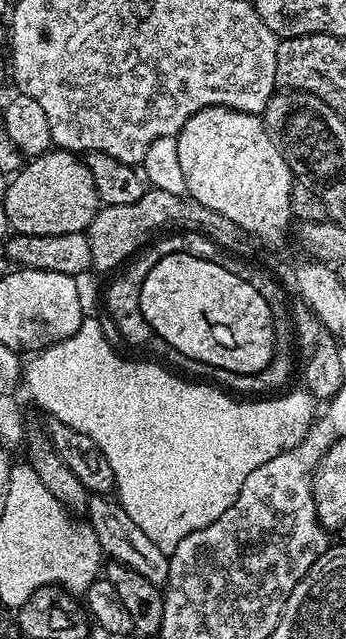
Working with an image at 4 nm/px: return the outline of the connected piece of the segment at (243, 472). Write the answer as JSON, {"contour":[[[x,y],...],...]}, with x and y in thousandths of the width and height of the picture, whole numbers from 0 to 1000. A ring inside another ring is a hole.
{"contour":[[[257,495],[237,496],[228,513],[199,529],[130,543],[87,560],[95,562],[66,573],[66,599],[87,620],[133,642],[142,654],[168,654],[286,695],[286,707],[321,726],[335,784],[477,869],[517,858],[529,839],[552,839],[552,833],[575,833],[575,826],[598,826],[598,820],[633,814],[679,789],[702,751],[749,726],[772,726],[815,704],[861,698],[910,659],[910,624],[879,609],[682,629],[671,615],[624,603],[543,598],[442,567],[382,567],[335,554],[312,526],[292,518],[289,501]],[[694,679],[731,679],[731,698],[697,692]]]}

